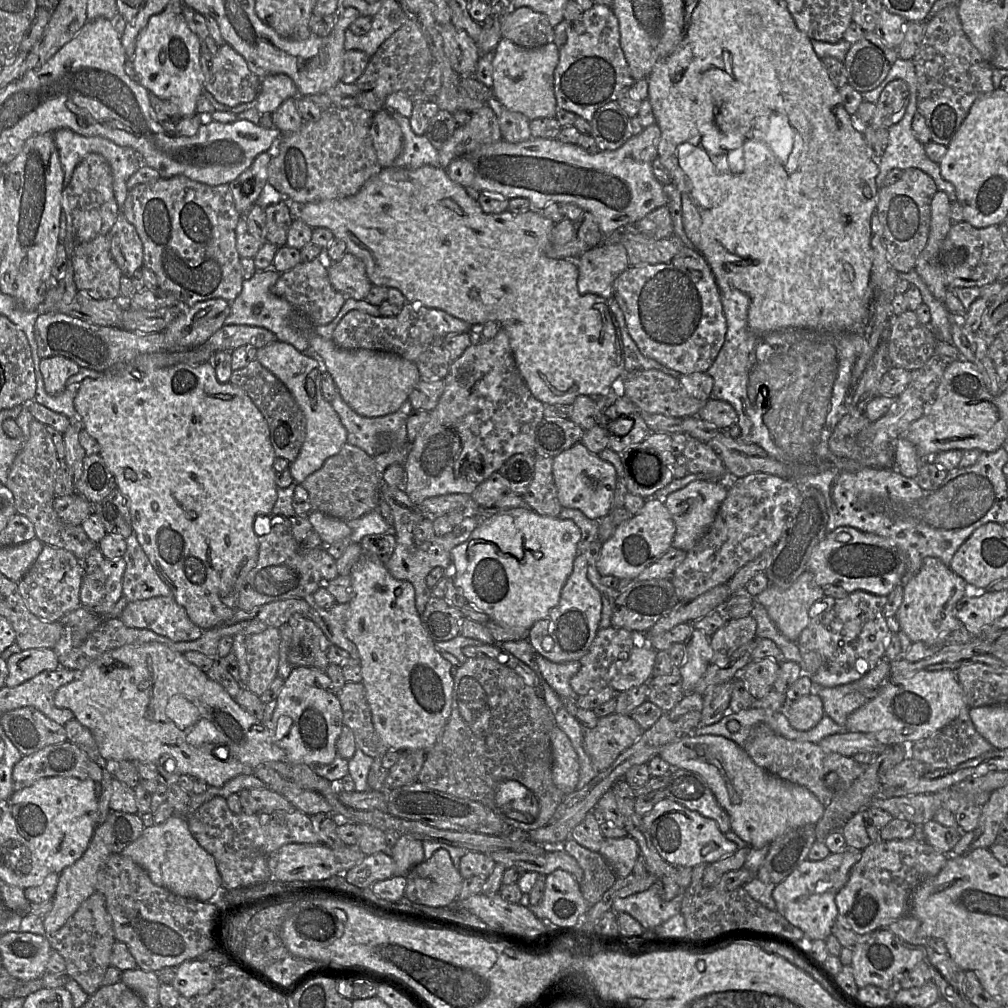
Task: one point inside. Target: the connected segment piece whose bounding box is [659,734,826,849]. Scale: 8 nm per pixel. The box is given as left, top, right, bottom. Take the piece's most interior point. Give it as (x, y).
(762, 806)

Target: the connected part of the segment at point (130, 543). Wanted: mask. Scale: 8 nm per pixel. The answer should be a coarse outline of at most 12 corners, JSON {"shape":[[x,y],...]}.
{"shape":[[133,529],[125,540],[122,596],[173,596]]}

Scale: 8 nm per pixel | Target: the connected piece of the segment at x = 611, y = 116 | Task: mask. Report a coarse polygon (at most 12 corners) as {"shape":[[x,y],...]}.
{"shape":[[617,102],[596,111],[590,135],[600,151],[633,137],[630,118]]}

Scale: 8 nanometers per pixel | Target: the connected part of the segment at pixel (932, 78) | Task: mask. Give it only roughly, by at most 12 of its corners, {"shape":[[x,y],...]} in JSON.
{"shape":[[954,4],[926,21],[912,60],[917,112],[948,146],[994,68]]}

